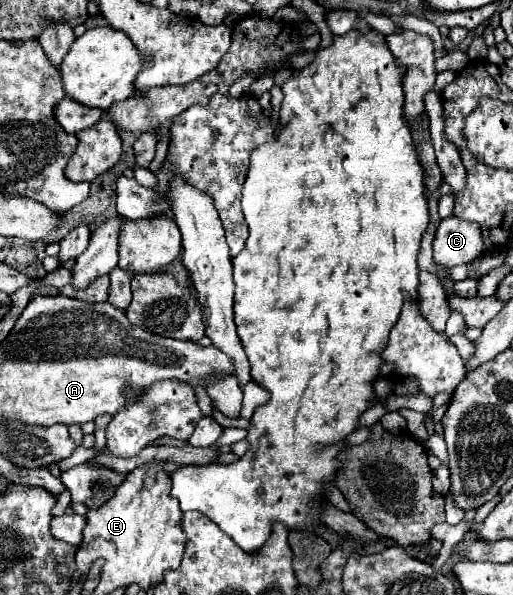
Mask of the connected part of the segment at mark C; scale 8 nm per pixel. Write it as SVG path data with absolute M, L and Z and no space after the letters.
M450 216L436 228L432 242L434 262L444 268L468 264L482 252L482 246L482 232L478 224Z

